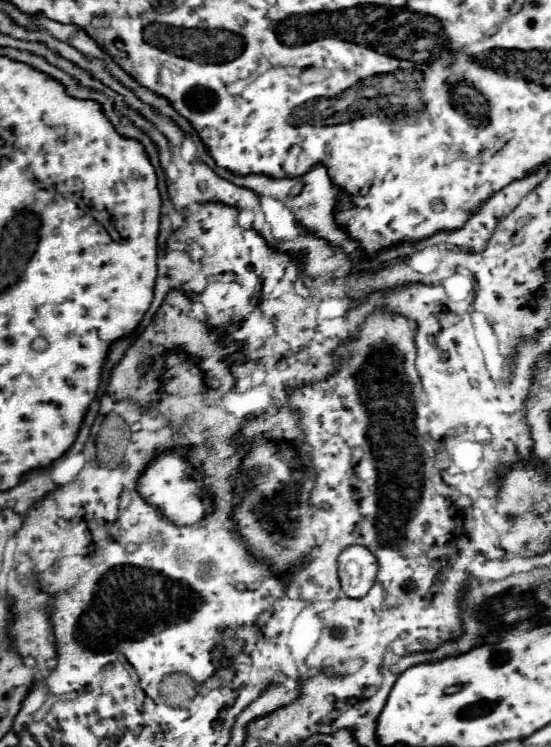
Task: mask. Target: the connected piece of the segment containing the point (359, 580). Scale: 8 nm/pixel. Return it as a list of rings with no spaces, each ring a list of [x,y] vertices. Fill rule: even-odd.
[[[349,545],[339,555],[341,587],[351,597],[363,597],[375,583],[377,559],[363,545]]]

